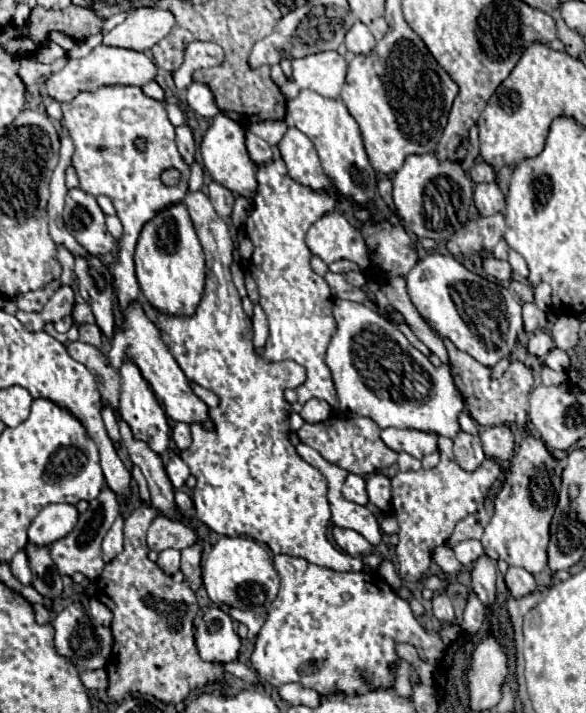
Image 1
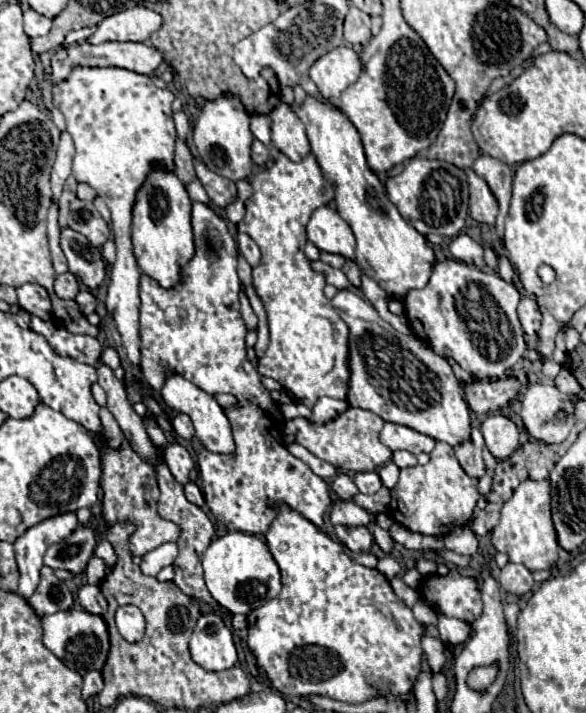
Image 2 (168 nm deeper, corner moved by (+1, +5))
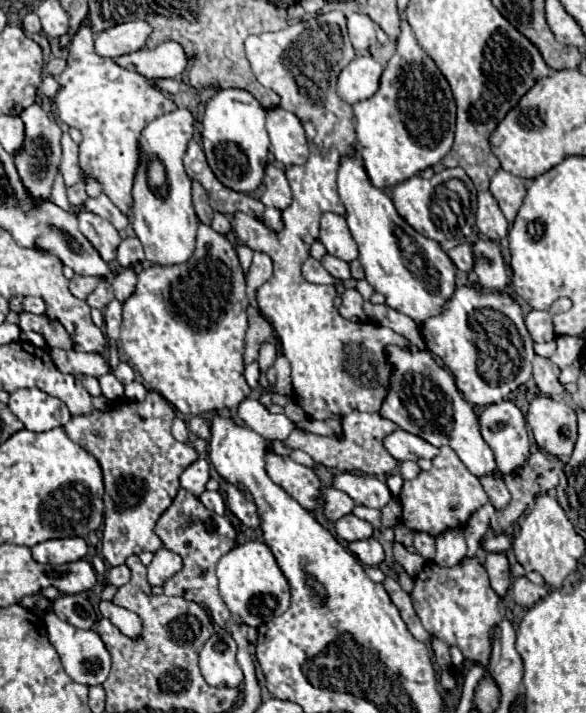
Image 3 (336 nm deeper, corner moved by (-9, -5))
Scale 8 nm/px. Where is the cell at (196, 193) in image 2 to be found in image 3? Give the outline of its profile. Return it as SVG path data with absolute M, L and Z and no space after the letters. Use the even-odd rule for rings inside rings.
M216 212L216 214L214 214L214 220L212 220L212 228L214 228L218 234L224 234L224 236L232 232L232 226L230 226L228 218L226 218L224 214L220 214L220 212Z

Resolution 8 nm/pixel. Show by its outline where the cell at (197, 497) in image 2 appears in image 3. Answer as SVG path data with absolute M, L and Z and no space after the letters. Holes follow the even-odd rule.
M204 492L202 496L200 496L200 500L202 500L202 504L206 506L206 508L210 508L210 510L214 510L216 514L224 514L226 512L226 500L224 500L224 496L220 494L220 492Z

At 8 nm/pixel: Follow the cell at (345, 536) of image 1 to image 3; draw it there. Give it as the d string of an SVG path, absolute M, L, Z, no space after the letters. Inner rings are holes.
M374 538L350 542L350 552L366 566L378 566L380 562L384 562L384 548Z

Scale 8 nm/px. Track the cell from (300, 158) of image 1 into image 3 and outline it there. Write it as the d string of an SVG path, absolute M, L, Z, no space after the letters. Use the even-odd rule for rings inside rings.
M282 108L268 110L266 130L270 134L272 154L276 156L278 162L290 166L290 164L304 164L308 160L310 150L306 134L300 120L294 114Z

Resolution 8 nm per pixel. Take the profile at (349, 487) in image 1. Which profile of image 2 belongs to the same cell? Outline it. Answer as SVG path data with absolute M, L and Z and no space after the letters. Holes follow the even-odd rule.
M338 474L334 480L332 480L332 490L338 498L342 500L350 500L358 494L358 488L354 484L354 478L350 474Z

